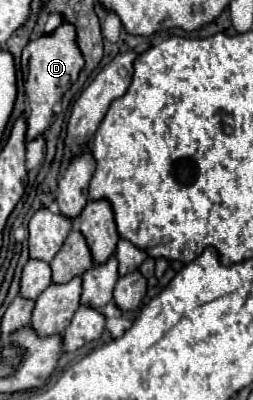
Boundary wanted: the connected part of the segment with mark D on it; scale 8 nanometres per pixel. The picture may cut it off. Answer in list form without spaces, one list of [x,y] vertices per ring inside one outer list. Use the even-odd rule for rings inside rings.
[[[63,20],[59,28],[51,34],[43,34],[31,40],[21,54],[21,64],[25,66],[25,94],[29,98],[29,118],[27,118],[27,140],[43,134],[53,116],[53,104],[69,90],[69,86],[79,78],[79,72],[85,66],[85,58],[77,44],[77,30],[71,22]]]

